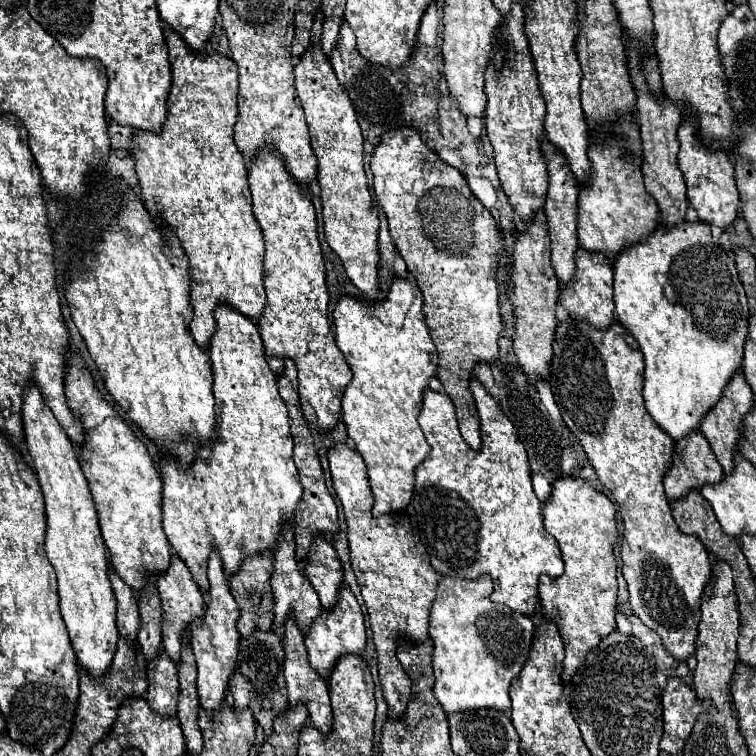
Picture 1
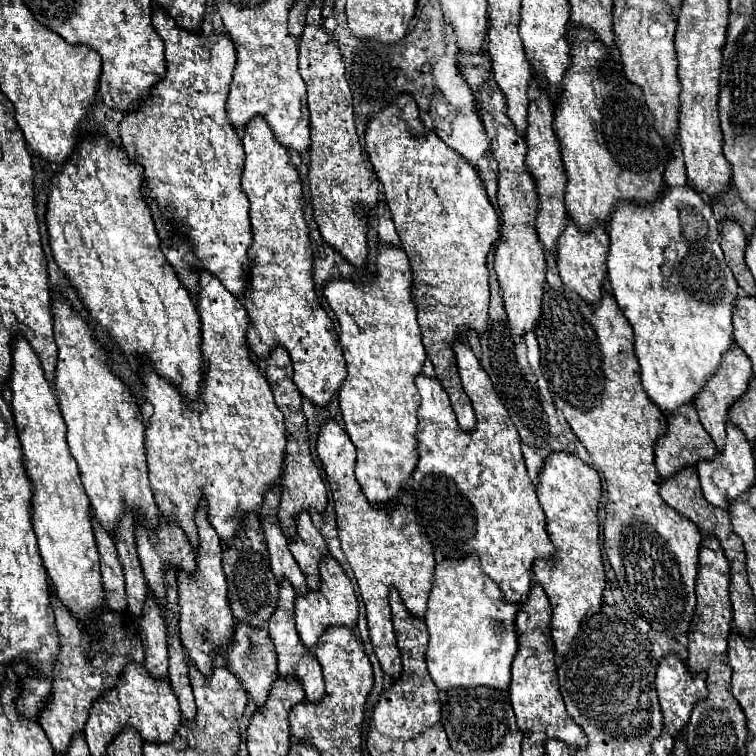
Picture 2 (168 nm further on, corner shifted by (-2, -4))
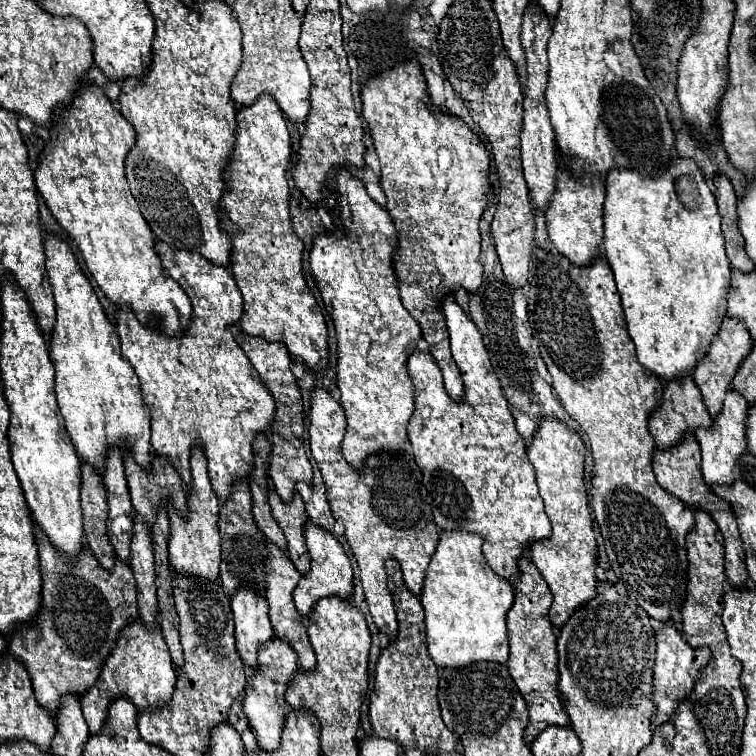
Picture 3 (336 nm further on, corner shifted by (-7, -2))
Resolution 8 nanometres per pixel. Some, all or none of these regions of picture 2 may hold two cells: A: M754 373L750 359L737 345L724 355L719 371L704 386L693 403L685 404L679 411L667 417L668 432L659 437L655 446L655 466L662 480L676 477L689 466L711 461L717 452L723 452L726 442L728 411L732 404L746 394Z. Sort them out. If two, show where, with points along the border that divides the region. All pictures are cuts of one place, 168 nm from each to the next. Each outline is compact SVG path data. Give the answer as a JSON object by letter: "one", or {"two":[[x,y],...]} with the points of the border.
{"A":{"two":[[693,403],[703,429],[709,435],[718,451]]}}

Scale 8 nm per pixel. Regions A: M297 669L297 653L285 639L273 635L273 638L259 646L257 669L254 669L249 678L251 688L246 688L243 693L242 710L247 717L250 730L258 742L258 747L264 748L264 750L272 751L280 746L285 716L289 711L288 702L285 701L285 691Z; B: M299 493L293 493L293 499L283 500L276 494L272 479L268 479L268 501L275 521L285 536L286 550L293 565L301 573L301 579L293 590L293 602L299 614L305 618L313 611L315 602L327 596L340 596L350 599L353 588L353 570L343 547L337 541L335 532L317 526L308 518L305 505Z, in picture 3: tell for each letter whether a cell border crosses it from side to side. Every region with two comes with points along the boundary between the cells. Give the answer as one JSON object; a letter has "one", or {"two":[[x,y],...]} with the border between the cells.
{"A":"one","B":{"two":[[308,518],[303,525],[303,537],[309,556],[309,569],[301,575]]}}

